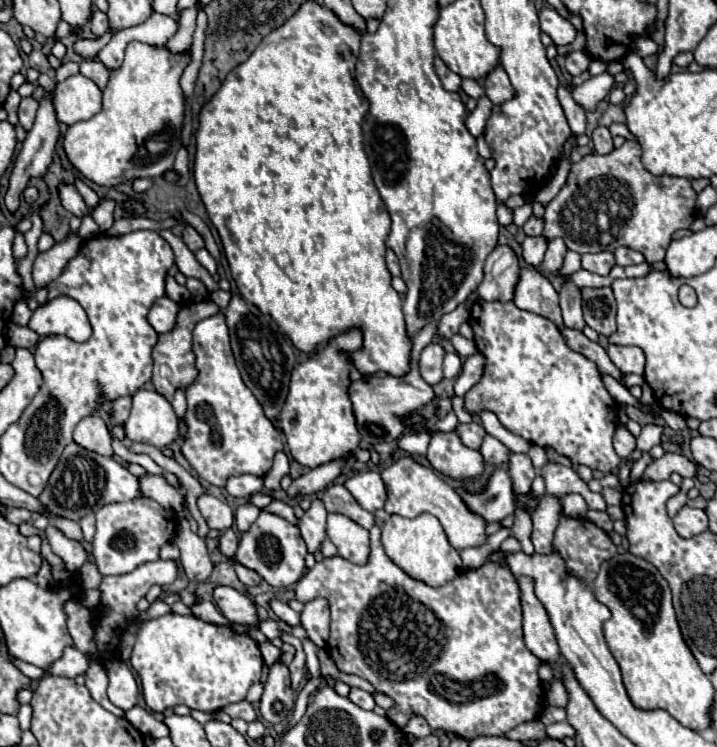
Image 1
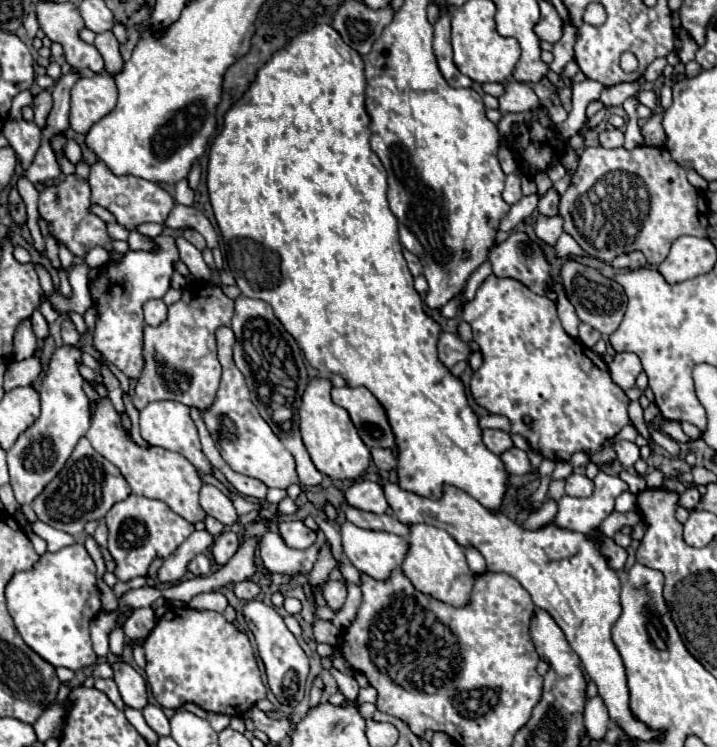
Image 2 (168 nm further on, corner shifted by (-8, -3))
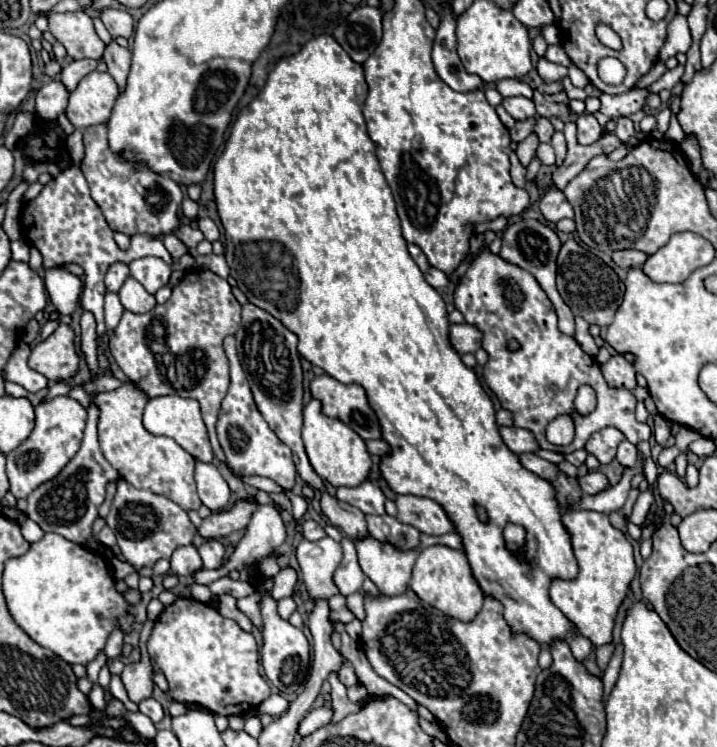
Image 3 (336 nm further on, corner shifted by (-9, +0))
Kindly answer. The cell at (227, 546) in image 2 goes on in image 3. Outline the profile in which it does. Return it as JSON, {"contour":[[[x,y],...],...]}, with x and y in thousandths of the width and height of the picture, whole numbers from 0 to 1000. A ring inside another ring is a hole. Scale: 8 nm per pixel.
{"contour":[[[289,723],[278,731],[278,742],[283,747],[283,760],[305,760],[314,747],[314,731],[305,723]]]}

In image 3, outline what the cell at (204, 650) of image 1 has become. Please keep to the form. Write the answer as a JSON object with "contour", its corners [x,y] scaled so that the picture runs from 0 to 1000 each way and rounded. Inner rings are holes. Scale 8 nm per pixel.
{"contour":[[[247,801],[219,827],[205,859],[205,873],[208,881],[230,902],[236,913],[233,932],[238,937],[269,940],[294,950],[297,956],[322,959],[322,956],[342,956],[350,948],[358,948],[370,934],[375,934],[375,916],[361,902],[361,873],[353,849],[336,843],[336,838],[328,830],[311,827],[291,809],[275,806],[269,801]]]}

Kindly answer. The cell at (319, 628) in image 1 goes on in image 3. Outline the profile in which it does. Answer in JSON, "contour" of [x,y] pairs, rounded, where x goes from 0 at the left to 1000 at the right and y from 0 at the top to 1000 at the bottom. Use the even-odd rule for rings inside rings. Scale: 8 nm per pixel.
{"contour":[[[481,718],[476,723],[476,734],[478,734],[478,750],[476,750],[476,755],[470,758],[470,763],[464,768],[464,779],[467,779],[467,784],[473,787],[473,793],[478,798],[487,798],[487,795],[503,790],[509,768],[498,755],[498,739],[495,739],[492,723],[487,723]]]}

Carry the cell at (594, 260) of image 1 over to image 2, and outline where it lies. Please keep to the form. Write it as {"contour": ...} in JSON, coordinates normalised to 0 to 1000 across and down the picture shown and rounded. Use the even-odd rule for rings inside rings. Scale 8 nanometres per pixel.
{"contour":[[[784,312],[778,325],[775,325],[775,336],[781,344],[803,344],[803,341],[815,341],[815,336],[809,333],[809,328],[792,315],[792,312]]]}

